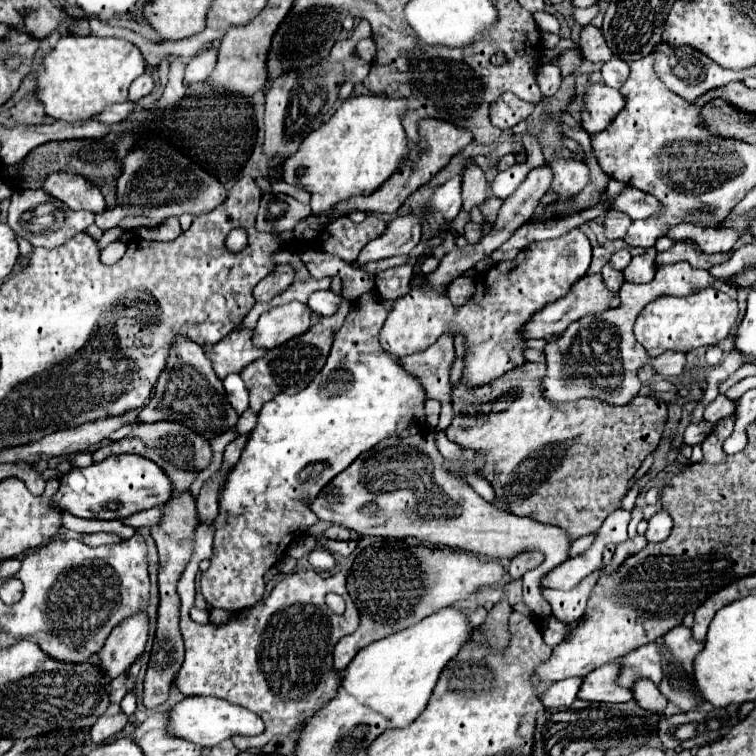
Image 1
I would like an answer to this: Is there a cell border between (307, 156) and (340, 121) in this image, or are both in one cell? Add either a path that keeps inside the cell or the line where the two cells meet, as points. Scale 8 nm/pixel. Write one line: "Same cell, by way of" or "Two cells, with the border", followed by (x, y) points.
Same cell, by way of (329, 141)

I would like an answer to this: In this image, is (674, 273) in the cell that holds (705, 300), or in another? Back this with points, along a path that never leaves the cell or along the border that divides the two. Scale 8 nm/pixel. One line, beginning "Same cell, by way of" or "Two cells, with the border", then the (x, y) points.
Two cells, with the border (639, 315), (640, 311), (649, 302), (653, 302), (658, 297), (664, 295), (687, 297), (689, 294), (694, 293)

